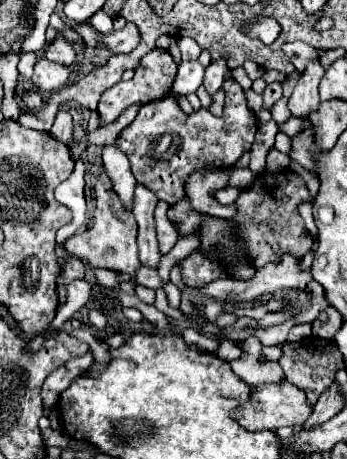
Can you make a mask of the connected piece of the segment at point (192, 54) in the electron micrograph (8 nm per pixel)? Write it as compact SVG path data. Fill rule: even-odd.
M189 37L179 39L179 49L181 49L181 61L195 61L201 55L201 47L197 45L197 41Z

